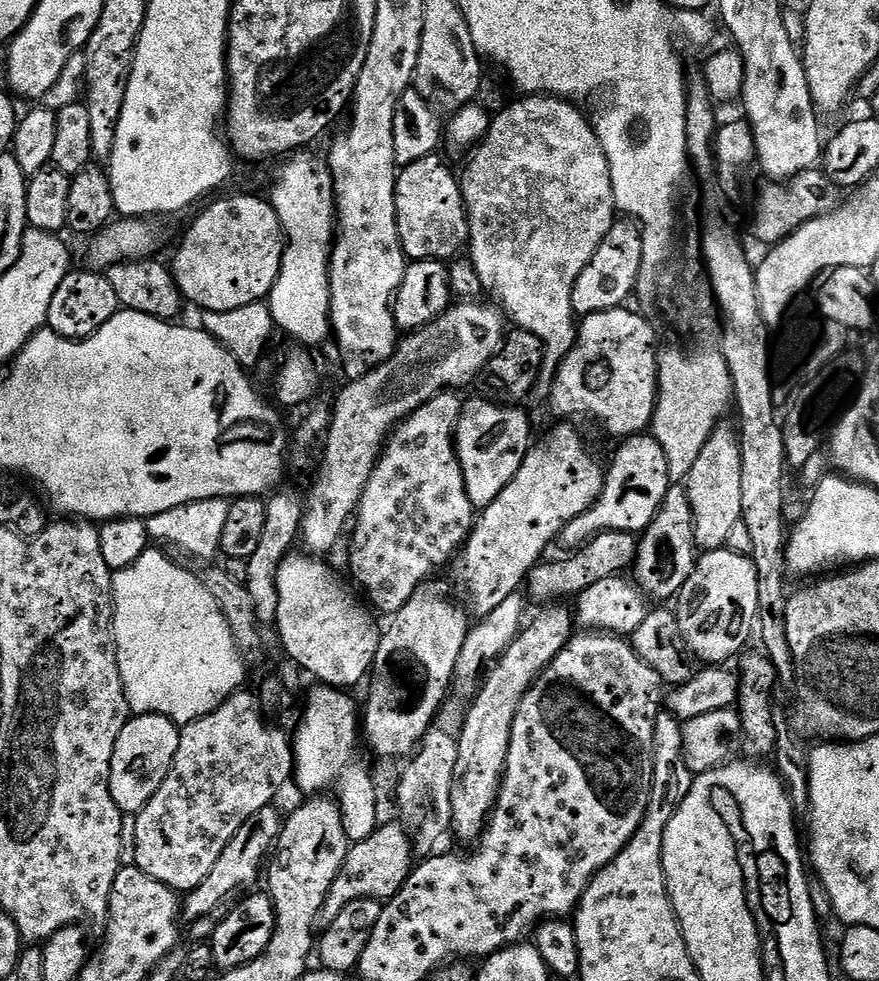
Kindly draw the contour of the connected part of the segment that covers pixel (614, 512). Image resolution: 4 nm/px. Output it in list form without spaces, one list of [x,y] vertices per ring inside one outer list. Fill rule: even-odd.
[[[637,434],[619,441],[620,449],[606,464],[604,489],[600,499],[560,531],[558,544],[568,550],[584,547],[599,532],[642,534],[658,514],[662,498],[670,487],[668,463],[658,441],[650,434]]]

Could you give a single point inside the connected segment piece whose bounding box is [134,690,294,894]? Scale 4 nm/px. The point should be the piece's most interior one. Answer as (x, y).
(230, 763)

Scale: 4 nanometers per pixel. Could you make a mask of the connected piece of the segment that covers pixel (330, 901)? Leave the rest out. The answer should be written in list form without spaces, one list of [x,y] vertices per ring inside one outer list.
[[[399,822],[381,823],[374,834],[365,840],[357,840],[346,854],[346,862],[342,862],[342,870],[338,870],[338,878],[334,878],[334,886],[330,886],[330,894],[320,911],[319,923],[327,926],[342,914],[342,910],[355,900],[378,900],[387,902],[392,899],[406,882],[414,867],[414,845],[408,837],[408,831]]]

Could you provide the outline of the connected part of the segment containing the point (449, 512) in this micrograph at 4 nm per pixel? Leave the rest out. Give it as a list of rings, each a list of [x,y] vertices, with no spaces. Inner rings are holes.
[[[452,390],[438,393],[392,429],[360,495],[350,528],[352,545],[348,548],[348,568],[354,584],[356,579],[355,587],[377,613],[402,610],[420,585],[431,577],[428,575],[444,563],[445,567],[455,557],[472,531],[474,509],[466,494],[462,468],[456,461],[454,437],[462,407],[461,397],[456,396],[459,395]]]

